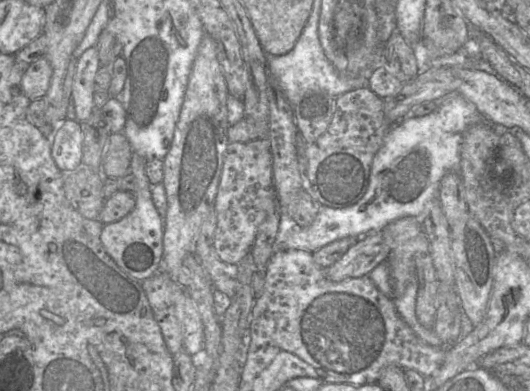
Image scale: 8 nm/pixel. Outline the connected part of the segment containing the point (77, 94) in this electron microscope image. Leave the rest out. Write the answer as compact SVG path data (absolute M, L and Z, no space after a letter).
M96 46L85 50L77 59L73 78L72 99L76 120L85 122L94 111L94 79L101 63Z

